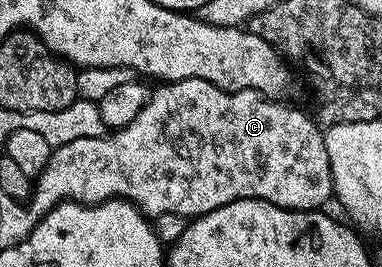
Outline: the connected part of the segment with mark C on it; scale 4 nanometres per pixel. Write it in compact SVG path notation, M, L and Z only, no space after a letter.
M201 79L157 87L160 88L151 92L138 117L126 126L99 139L83 137L53 150L34 183L48 187L48 191L34 191L34 201L40 209L51 209L61 201L95 205L108 199L126 199L149 217L162 213L199 217L243 199L270 201L291 211L314 211L333 198L324 131L311 114L303 115L298 108L287 107L284 101L269 99L256 91L223 91Z

